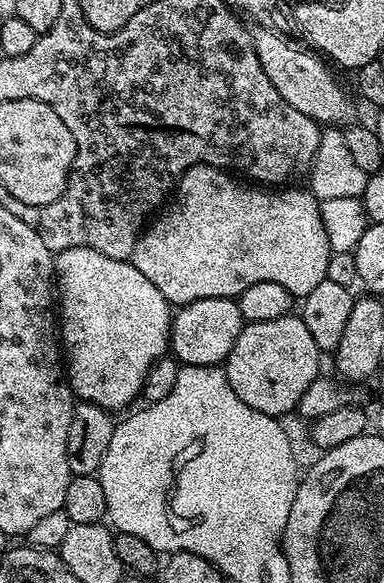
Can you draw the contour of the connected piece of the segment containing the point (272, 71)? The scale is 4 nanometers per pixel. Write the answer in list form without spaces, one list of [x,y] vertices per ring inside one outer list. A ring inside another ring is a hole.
[[[254,27],[251,35],[253,49],[263,66],[263,72],[267,74],[267,78],[271,78],[271,86],[275,86],[279,94],[283,94],[283,102],[295,106],[299,114],[307,114],[307,118],[316,120],[322,126],[348,126],[358,119],[351,92],[349,97],[348,90],[337,81],[336,74],[332,72],[334,69],[325,68],[326,61],[316,51],[300,43],[297,45],[296,39],[275,32],[272,28]]]

